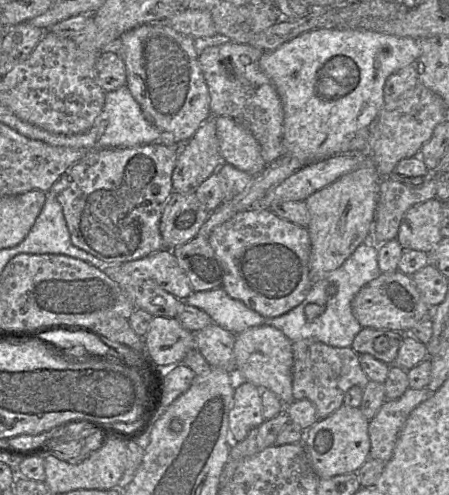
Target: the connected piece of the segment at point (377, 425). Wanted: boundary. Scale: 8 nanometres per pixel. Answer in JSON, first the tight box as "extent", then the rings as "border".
{"extent":[369,388,432,462],"border":[[[408,388],[398,399],[386,400],[369,421],[370,458],[387,462],[391,459],[398,436],[410,413],[432,392],[427,388]]]}

